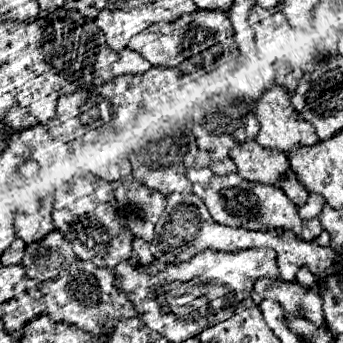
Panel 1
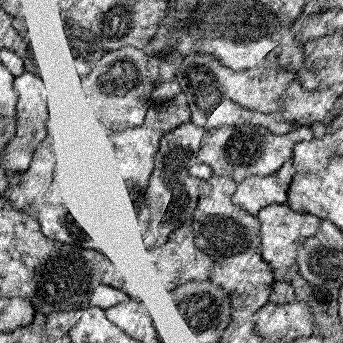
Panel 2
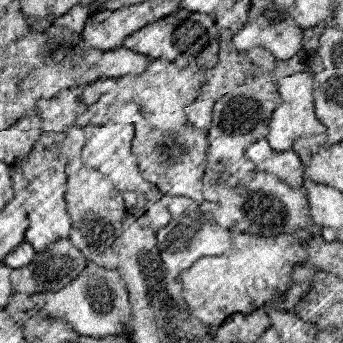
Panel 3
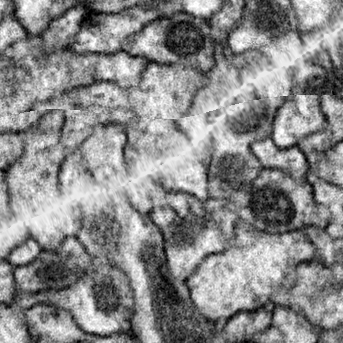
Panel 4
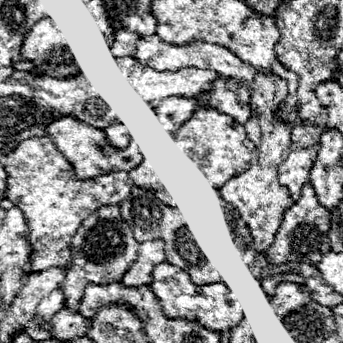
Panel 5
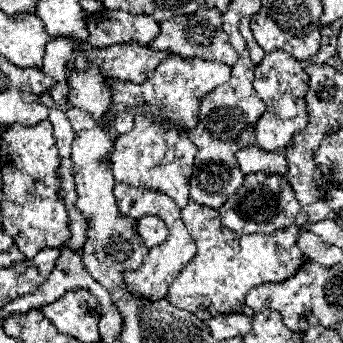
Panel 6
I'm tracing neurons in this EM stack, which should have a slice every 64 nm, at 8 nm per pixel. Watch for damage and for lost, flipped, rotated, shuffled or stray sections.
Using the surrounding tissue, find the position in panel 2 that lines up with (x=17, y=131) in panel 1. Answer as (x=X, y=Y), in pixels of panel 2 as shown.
(x=1, y=197)

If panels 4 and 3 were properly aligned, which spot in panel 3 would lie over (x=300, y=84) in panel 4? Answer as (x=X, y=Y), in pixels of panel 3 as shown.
(x=323, y=83)

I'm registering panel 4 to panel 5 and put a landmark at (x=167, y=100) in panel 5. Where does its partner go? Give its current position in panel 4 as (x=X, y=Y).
(x=138, y=205)

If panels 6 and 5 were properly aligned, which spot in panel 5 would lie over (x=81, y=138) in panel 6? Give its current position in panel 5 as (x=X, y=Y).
(x=250, y=88)

